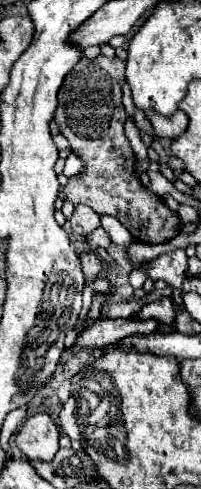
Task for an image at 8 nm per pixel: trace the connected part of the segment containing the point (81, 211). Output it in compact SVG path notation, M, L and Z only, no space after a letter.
M76 205L74 213L72 213L72 217L68 221L70 221L70 227L76 233L84 235L84 237L90 235L100 225L100 217L88 205Z

